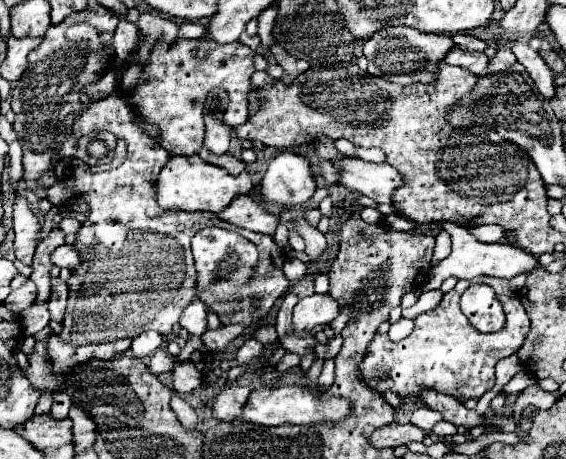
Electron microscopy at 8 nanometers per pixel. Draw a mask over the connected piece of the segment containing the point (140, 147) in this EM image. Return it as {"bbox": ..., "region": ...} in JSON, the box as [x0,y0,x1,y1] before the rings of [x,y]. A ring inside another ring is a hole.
{"bbox":[23,93,289,393],"region":[[[111,93],[107,99],[89,105],[81,115],[77,115],[77,119],[73,121],[71,127],[73,135],[81,137],[87,135],[91,131],[111,131],[115,133],[119,139],[127,141],[129,147],[129,155],[123,161],[121,167],[111,169],[111,171],[103,171],[103,173],[91,173],[89,165],[85,165],[83,161],[75,159],[73,161],[73,171],[71,171],[71,183],[75,185],[75,197],[87,201],[91,205],[91,213],[87,217],[87,223],[79,229],[77,233],[77,241],[75,247],[79,249],[79,253],[85,257],[87,263],[83,263],[81,267],[73,269],[71,279],[67,281],[69,285],[69,303],[67,303],[67,311],[65,311],[65,319],[63,319],[63,329],[57,335],[59,341],[47,341],[47,343],[37,342],[35,351],[29,357],[30,366],[23,371],[23,375],[29,379],[31,387],[37,391],[47,391],[47,393],[57,393],[63,391],[65,381],[69,377],[69,373],[81,365],[87,363],[89,359],[111,359],[115,355],[121,355],[129,349],[128,339],[137,337],[139,333],[147,331],[147,329],[155,329],[163,335],[169,335],[173,325],[179,321],[183,309],[191,303],[193,295],[197,293],[197,271],[193,265],[193,255],[191,255],[191,237],[205,227],[217,225],[217,227],[229,227],[239,235],[247,235],[249,241],[255,243],[257,251],[259,251],[259,261],[257,261],[256,270],[253,271],[251,283],[237,290],[236,294],[228,299],[213,299],[211,293],[201,293],[199,297],[203,299],[203,303],[207,307],[211,307],[213,311],[219,313],[222,325],[240,324],[243,327],[249,327],[260,322],[269,309],[273,307],[273,303],[287,291],[289,281],[283,275],[283,265],[287,259],[285,253],[275,245],[273,237],[261,235],[261,233],[253,233],[241,227],[235,227],[231,223],[225,221],[212,221],[217,219],[217,215],[209,212],[185,212],[176,208],[163,209],[157,203],[155,191],[153,191],[153,183],[157,181],[157,175],[161,173],[161,167],[165,167],[165,163],[171,159],[171,155],[151,137],[147,137],[139,125],[135,123],[135,113],[131,111],[129,103],[125,103],[125,99],[121,99],[119,93]],[[251,293],[259,293],[261,301],[257,309],[251,309]],[[240,295],[247,303],[247,309],[239,309],[234,313],[234,302],[238,301],[240,306]]]}

